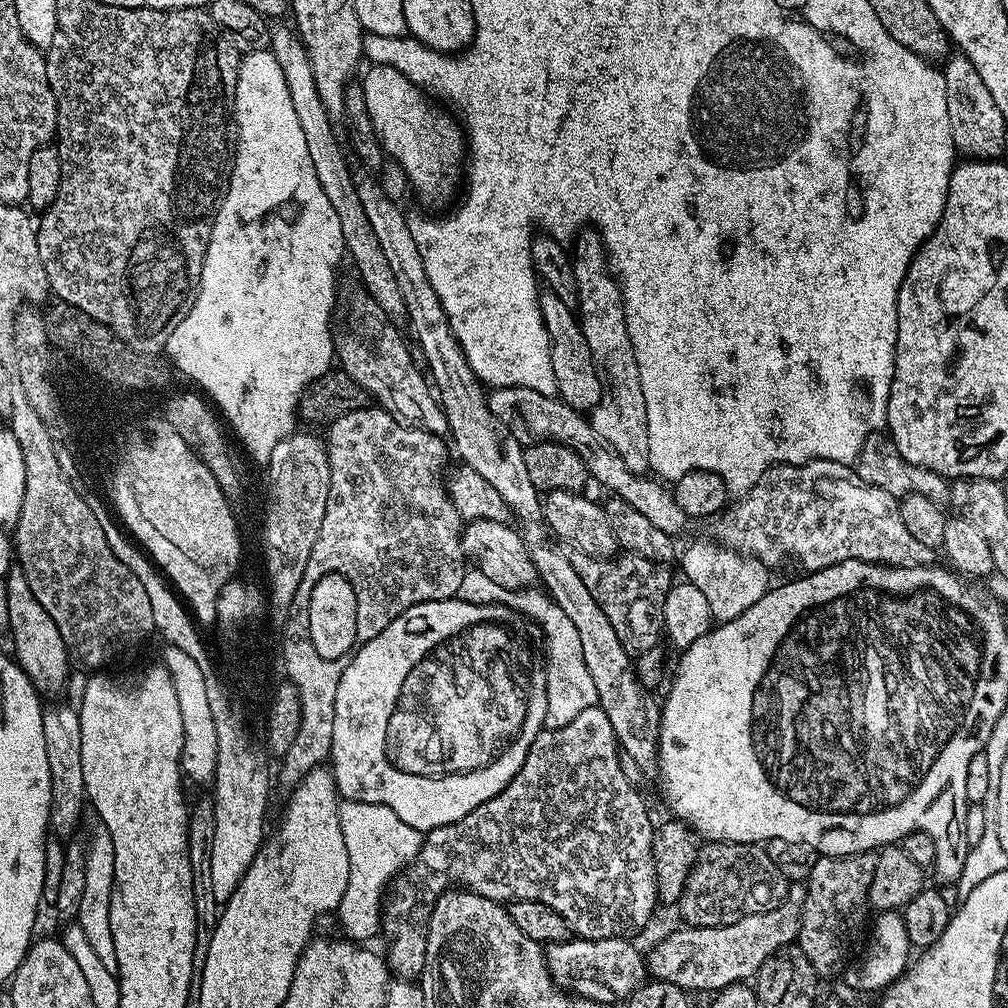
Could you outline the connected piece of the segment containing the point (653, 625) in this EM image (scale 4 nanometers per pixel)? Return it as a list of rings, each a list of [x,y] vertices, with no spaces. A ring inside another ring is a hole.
[[[577,551],[571,559],[590,594],[594,594],[594,602],[602,606],[602,614],[610,618],[614,634],[618,634],[622,646],[629,654],[648,651],[661,643],[665,631],[664,603],[668,589],[674,583],[674,577],[668,573],[667,563],[656,563],[646,557],[631,554],[601,558],[581,551]]]

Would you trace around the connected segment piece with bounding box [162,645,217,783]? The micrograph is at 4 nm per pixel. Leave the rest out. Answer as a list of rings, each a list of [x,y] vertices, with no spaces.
[[[167,645],[164,649],[164,667],[174,682],[175,694],[182,715],[184,732],[183,752],[180,755],[181,771],[196,782],[208,783],[215,777],[217,766],[217,734],[214,731],[214,718],[206,691],[206,676],[201,667],[180,647]]]

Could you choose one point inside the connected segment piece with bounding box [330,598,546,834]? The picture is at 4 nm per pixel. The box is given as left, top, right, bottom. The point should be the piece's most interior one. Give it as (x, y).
(364, 702)

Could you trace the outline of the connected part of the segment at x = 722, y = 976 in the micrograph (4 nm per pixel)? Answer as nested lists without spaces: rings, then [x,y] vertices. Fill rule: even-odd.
[[[789,887],[784,900],[774,910],[750,914],[722,927],[680,927],[647,953],[649,975],[653,979],[674,982],[687,992],[698,990],[707,994],[753,979],[773,953],[799,937],[803,899],[796,888]]]

